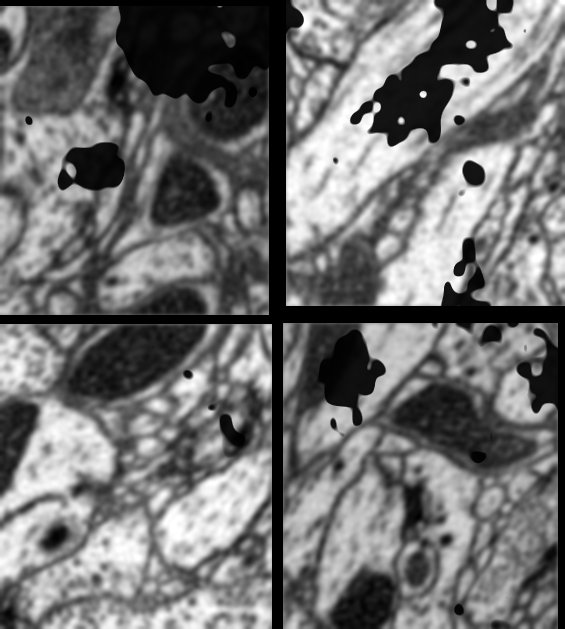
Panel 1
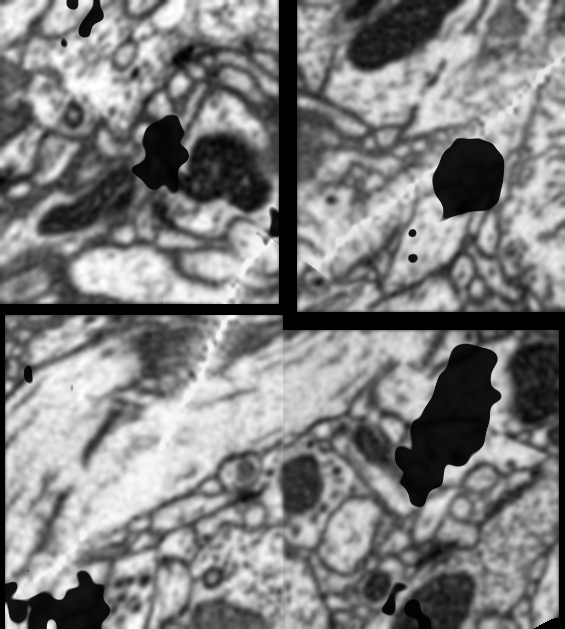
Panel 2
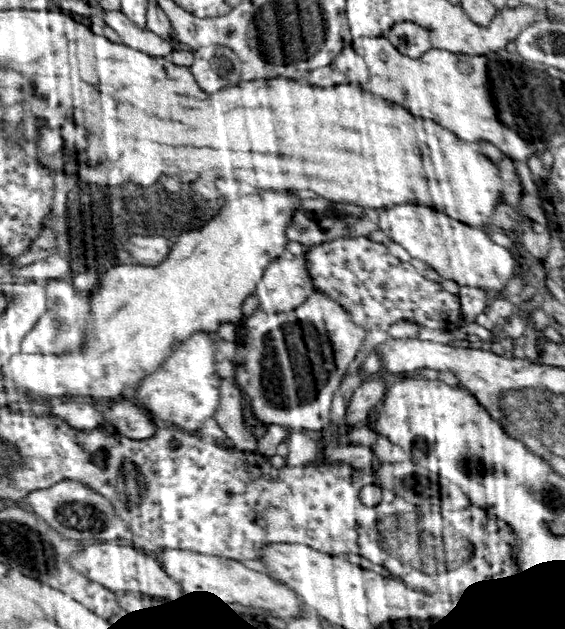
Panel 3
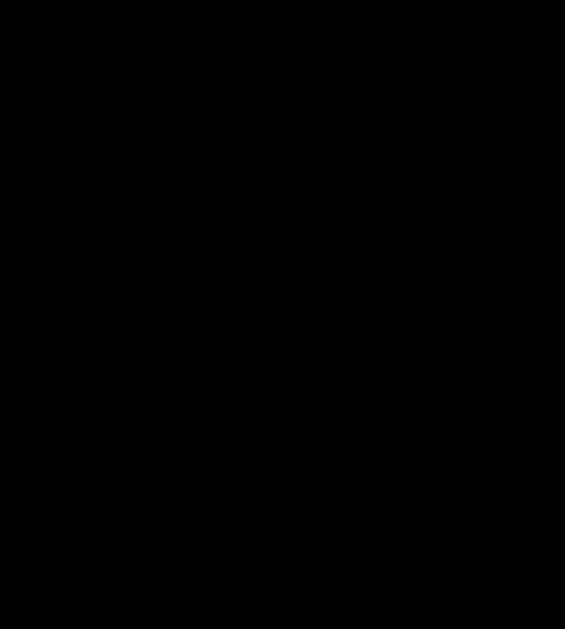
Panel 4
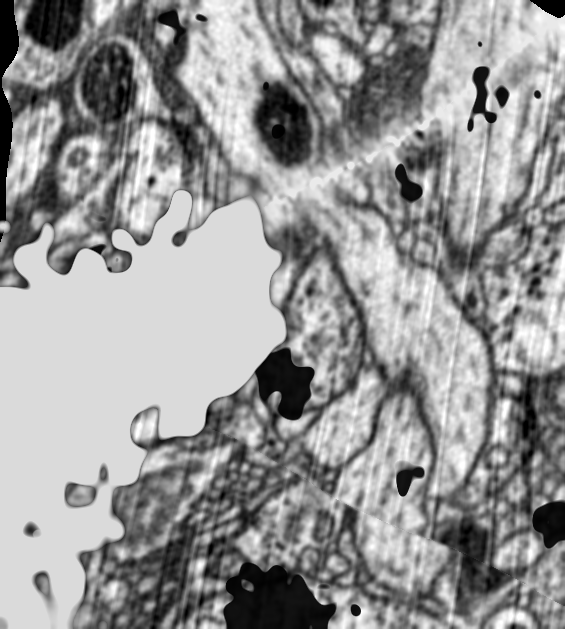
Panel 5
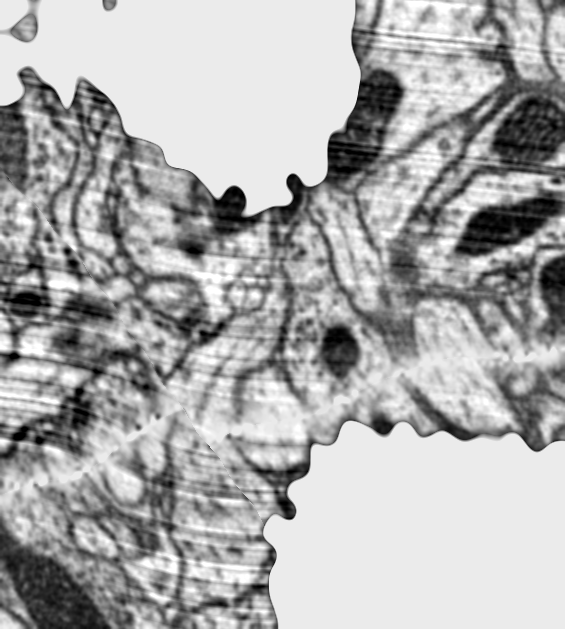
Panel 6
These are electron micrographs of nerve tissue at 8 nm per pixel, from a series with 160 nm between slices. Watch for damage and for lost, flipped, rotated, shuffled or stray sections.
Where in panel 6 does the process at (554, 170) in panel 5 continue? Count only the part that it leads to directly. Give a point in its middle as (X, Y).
(92, 221)

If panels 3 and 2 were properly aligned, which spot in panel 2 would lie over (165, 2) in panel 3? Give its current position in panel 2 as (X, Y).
(207, 536)

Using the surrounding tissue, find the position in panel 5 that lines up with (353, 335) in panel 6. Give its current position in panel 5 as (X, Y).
(294, 323)

